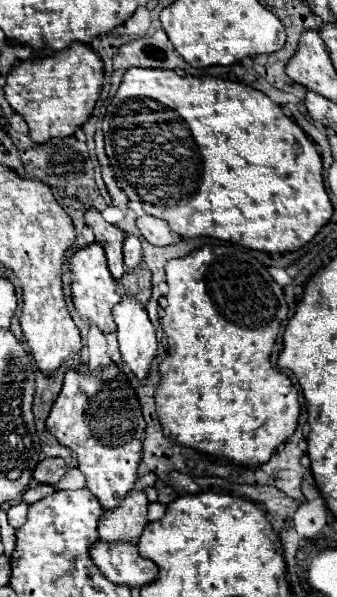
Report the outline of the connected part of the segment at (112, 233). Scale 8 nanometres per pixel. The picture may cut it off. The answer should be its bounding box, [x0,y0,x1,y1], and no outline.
[86,210,126,288]

